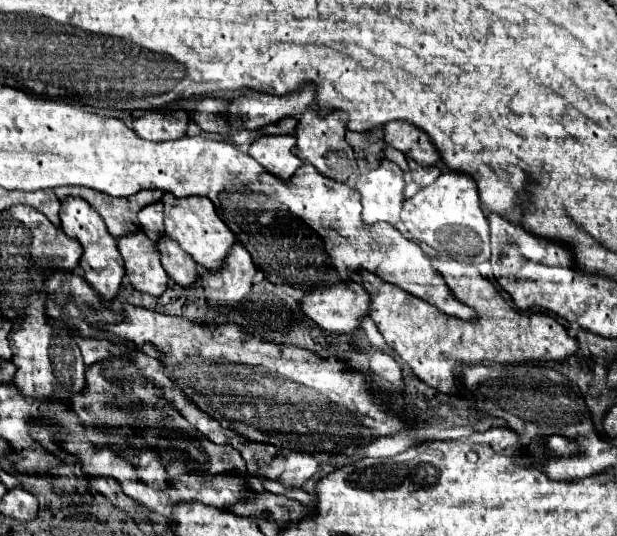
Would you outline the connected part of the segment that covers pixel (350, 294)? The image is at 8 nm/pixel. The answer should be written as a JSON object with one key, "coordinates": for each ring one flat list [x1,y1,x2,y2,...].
{"coordinates":[[354,281,334,285,328,289,316,287,306,293,300,307,314,323,318,323,322,329,330,333,354,333,356,329,360,329,362,319,368,317,370,313,370,293,360,283,354,283]]}

